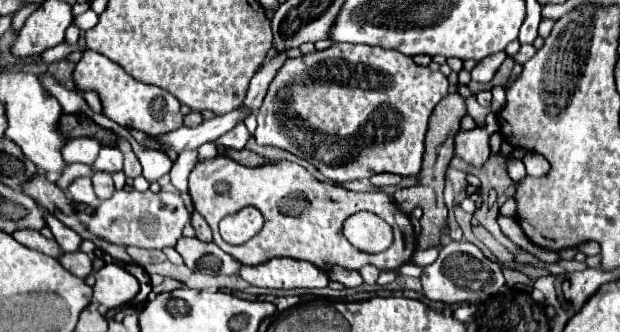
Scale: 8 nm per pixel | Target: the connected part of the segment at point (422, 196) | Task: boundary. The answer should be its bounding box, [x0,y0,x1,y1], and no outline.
[393,94,467,250]

